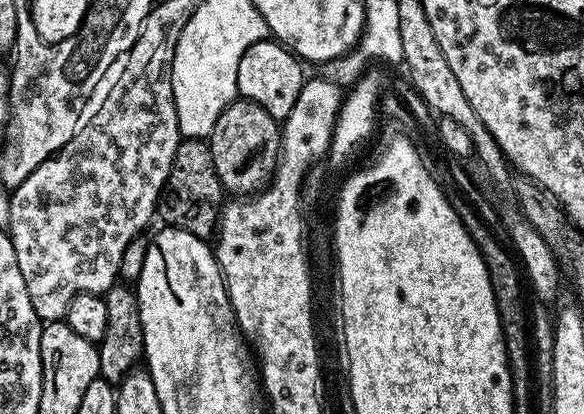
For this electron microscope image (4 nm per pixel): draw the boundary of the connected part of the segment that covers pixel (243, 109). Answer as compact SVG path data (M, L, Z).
M243 98L228 104L218 122L214 122L212 135L207 137L210 154L214 154L214 170L218 170L225 193L255 194L265 187L276 171L281 139L281 125L262 106Z

